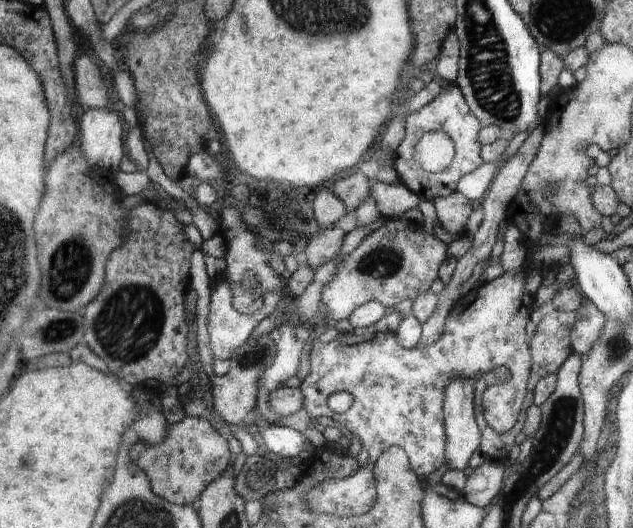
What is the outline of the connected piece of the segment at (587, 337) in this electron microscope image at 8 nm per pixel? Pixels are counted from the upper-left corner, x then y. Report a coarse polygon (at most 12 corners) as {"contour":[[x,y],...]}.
{"contour":[[586,298],[568,335],[573,352],[596,345],[605,319]]}

